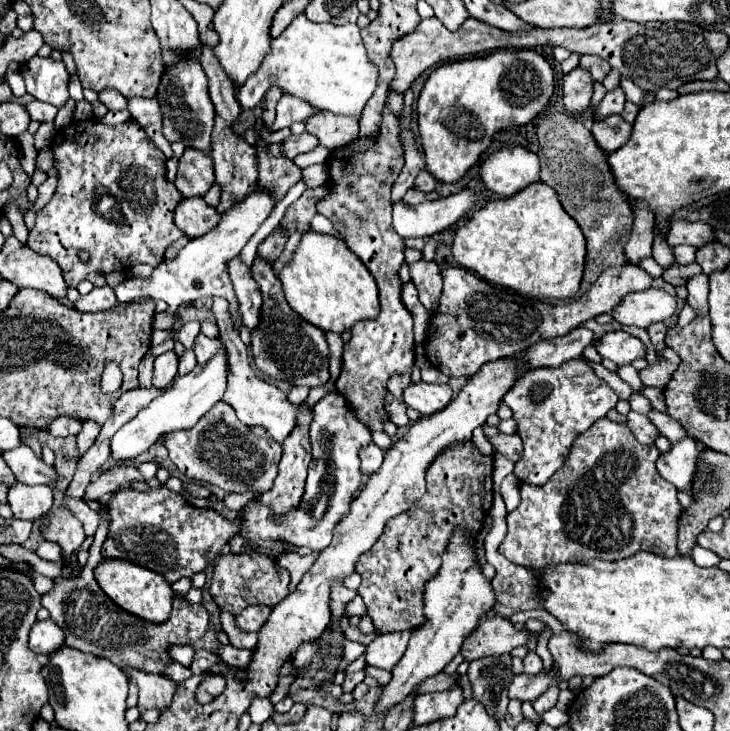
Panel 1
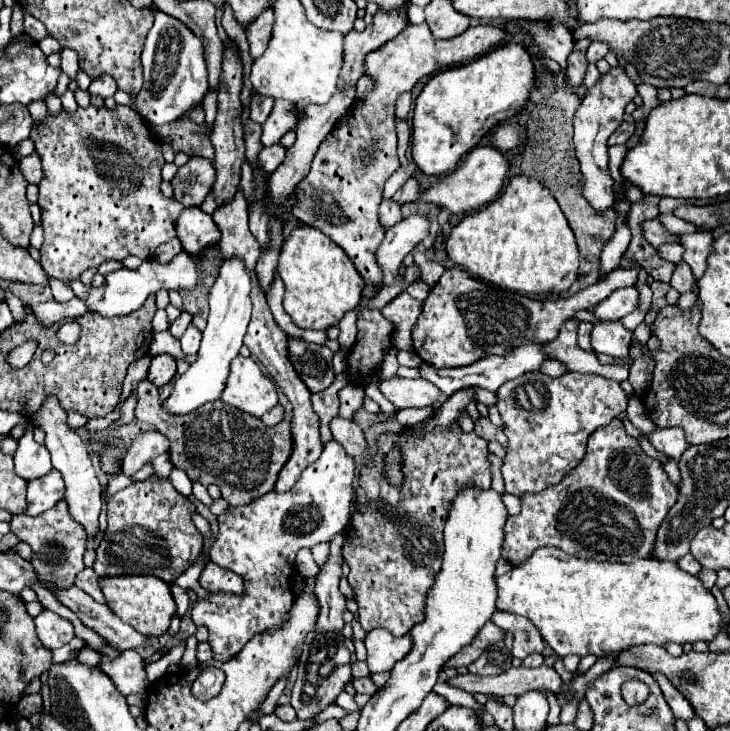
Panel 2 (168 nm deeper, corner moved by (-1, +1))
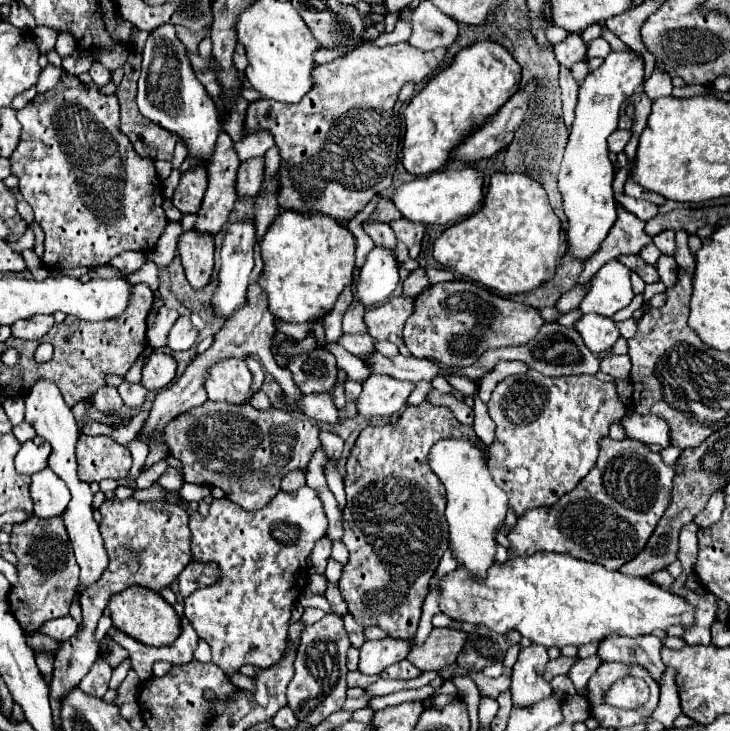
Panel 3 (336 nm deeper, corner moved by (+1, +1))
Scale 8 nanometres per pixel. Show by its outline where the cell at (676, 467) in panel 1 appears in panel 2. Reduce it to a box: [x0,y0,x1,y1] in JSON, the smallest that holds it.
[648,427,688,461]

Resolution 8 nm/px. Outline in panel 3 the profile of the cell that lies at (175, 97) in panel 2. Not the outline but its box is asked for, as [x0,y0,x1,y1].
[136,25,220,165]

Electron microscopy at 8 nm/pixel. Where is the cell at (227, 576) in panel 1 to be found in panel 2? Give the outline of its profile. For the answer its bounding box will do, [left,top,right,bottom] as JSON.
[200,561,244,595]

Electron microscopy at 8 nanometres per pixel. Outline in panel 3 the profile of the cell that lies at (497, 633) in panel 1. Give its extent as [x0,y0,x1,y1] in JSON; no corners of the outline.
[408,629,466,671]

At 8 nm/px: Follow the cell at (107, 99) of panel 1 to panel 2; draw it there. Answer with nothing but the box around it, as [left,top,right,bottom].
[88,75,116,99]

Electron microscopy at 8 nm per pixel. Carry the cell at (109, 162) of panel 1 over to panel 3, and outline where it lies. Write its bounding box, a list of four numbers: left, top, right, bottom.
[10,73,168,269]

